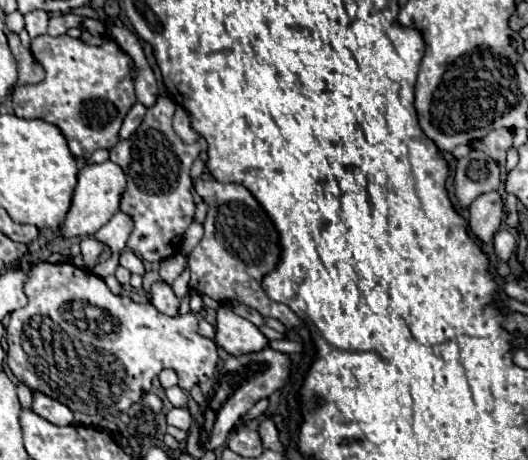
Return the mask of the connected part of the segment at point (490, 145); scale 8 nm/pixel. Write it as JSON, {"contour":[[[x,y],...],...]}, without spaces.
{"contour":[[[497,129],[491,131],[487,137],[479,139],[473,143],[473,149],[487,153],[491,159],[495,159],[497,163],[505,163],[505,153],[511,147],[511,129]]]}

